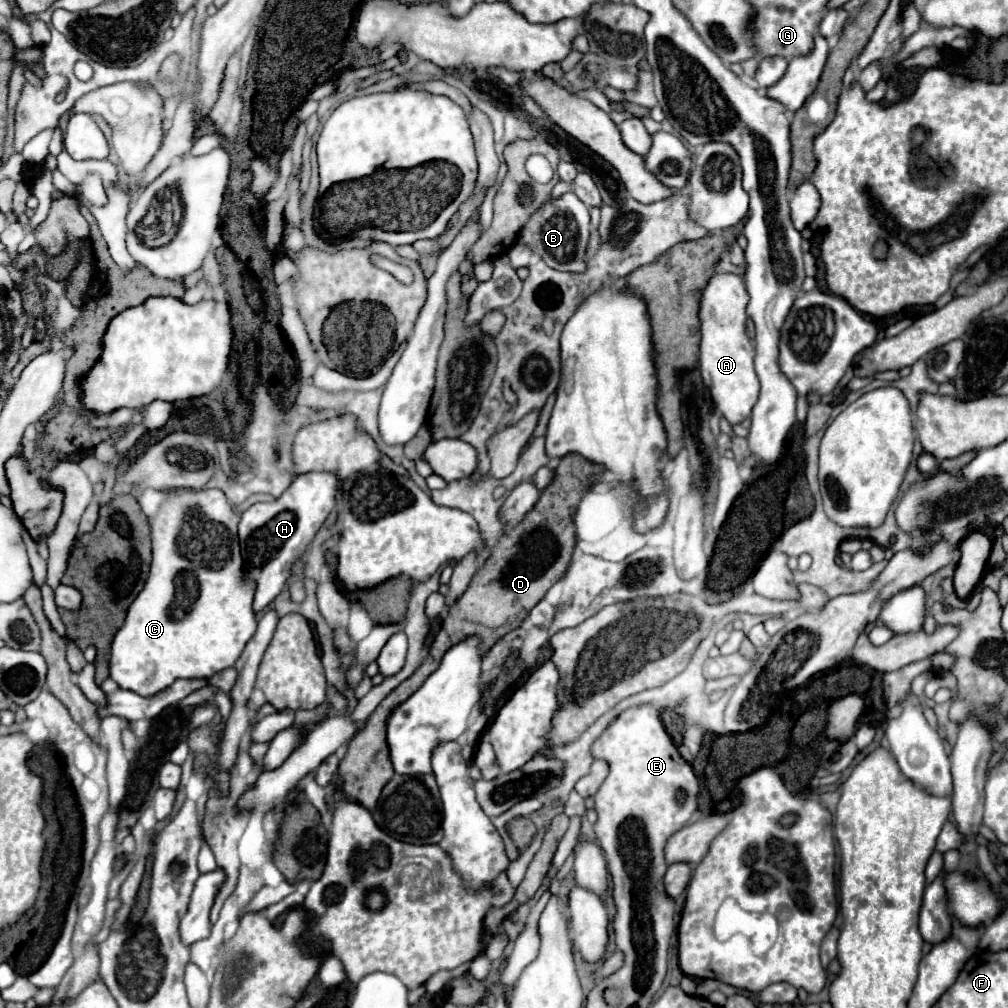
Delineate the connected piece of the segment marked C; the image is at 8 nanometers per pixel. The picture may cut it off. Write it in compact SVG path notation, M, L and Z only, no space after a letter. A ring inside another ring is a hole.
M216 488L168 490L166 494L168 498L150 520L152 568L146 586L128 608L126 620L114 636L110 656L110 678L114 678L120 688L140 696L152 696L168 688L178 678L212 678L214 674L234 666L244 646L256 632L256 612L252 610L256 590L252 590L252 582L244 582L244 570L240 570L240 514L234 512L224 492ZM192 554L210 554L210 558L204 564L202 556Z

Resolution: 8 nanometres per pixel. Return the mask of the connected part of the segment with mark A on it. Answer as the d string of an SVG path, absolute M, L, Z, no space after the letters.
M714 274L700 302L700 374L716 410L720 410L730 424L740 424L750 416L760 392L760 382L754 372L754 342L746 334L746 306L748 292L736 274Z

